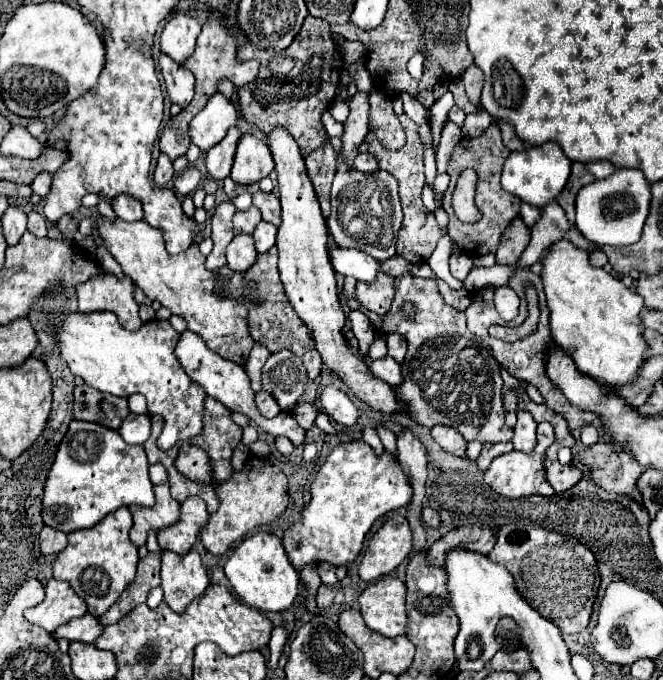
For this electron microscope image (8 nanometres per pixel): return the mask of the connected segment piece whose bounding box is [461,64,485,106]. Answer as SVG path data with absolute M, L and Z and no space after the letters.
M471 64L461 76L461 80L465 82L465 90L467 90L469 100L477 106L479 106L479 96L481 96L481 88L483 88L483 78L485 78L483 72L475 64Z

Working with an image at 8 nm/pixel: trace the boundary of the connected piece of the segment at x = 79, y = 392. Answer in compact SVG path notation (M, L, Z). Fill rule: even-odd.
M87 384L75 386L75 404L73 416L87 422L97 422L107 428L119 428L121 422L127 418L127 398L121 396L107 396Z

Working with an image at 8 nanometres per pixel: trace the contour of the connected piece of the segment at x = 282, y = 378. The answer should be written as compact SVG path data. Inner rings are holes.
M283 348L269 356L263 366L263 390L269 392L283 412L291 412L307 388L307 370L299 356Z

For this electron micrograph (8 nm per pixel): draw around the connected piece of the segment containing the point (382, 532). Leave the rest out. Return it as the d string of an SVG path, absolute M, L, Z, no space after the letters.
M403 516L389 518L369 540L363 560L359 564L359 576L365 582L373 582L393 568L397 568L413 550L413 532Z

